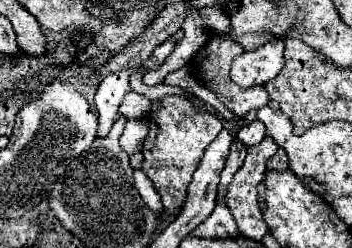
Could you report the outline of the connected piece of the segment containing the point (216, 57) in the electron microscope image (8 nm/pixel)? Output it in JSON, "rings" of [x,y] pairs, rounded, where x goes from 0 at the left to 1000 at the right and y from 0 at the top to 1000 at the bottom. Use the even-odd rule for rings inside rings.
{"rings":[[[605,153],[605,161],[594,161],[594,169],[548,226],[548,266],[554,266],[554,298],[560,298],[560,315],[571,323],[571,339],[582,339],[588,355],[599,355],[599,363],[616,379],[616,395],[622,395],[656,452],[668,452],[668,460],[679,460],[679,468],[702,468],[713,444],[736,444],[736,435],[759,427],[759,419],[764,419],[764,379],[753,371],[747,347],[685,355],[685,347],[673,347],[673,339],[651,315],[656,250],[662,250],[679,218],[690,218],[690,194],[685,194],[673,169],[662,169],[662,161],[651,161],[651,153]]]}

